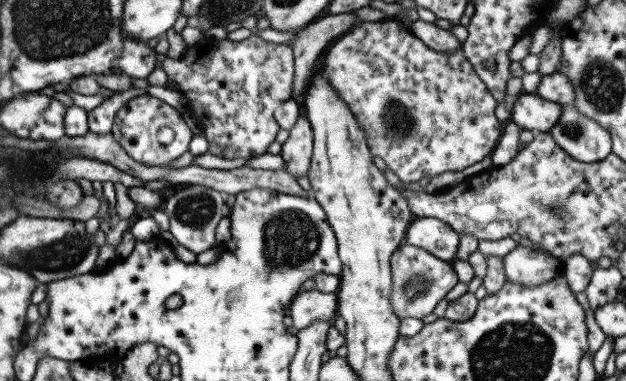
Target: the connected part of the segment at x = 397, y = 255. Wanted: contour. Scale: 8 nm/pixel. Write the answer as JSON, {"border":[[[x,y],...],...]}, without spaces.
{"border":[[[403,243],[390,257],[392,272],[392,288],[390,291],[390,304],[392,310],[402,320],[405,317],[423,319],[425,315],[433,313],[435,307],[445,295],[459,283],[452,263],[443,261],[431,252],[420,247]]]}

